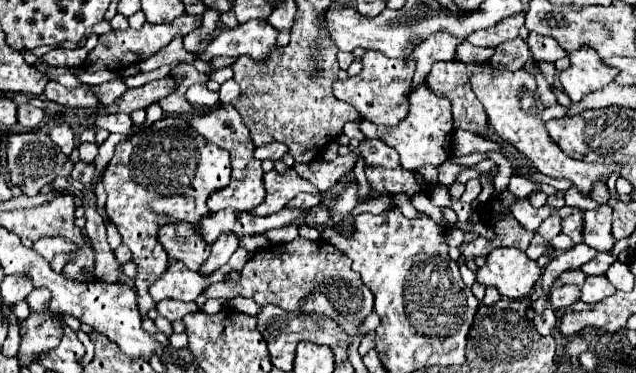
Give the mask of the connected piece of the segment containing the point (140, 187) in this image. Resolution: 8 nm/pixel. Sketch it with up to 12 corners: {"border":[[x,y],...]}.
{"border":[[186,120],[116,146],[106,216],[138,266],[142,318],[168,268],[164,222],[198,222],[230,154]]}

